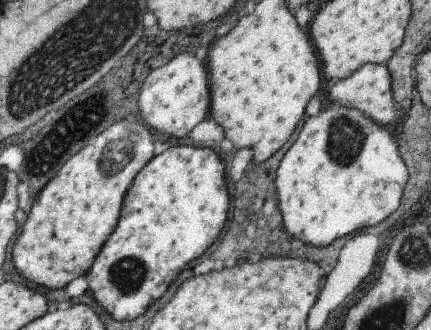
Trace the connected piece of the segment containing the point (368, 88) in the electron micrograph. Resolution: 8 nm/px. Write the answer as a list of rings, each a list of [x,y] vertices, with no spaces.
[[[365,63],[361,65],[354,73],[348,77],[339,79],[333,87],[329,89],[327,95],[329,101],[343,105],[343,107],[351,107],[357,109],[360,113],[365,113],[371,121],[375,121],[377,125],[391,125],[397,121],[397,111],[395,110],[395,101],[391,95],[391,75],[387,71],[385,64],[377,65],[377,63]]]

